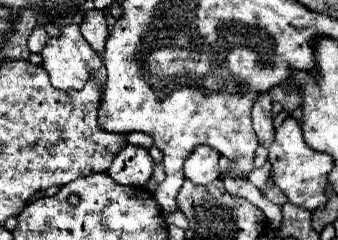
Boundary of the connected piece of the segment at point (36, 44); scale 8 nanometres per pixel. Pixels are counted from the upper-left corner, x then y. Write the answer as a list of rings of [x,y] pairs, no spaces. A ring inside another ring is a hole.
[[[52,24],[34,28],[32,34],[30,34],[30,38],[28,38],[28,48],[30,48],[30,52],[40,52],[40,50],[44,48],[46,40],[52,38],[52,36],[56,36],[56,34],[58,34],[58,28],[52,26]]]

